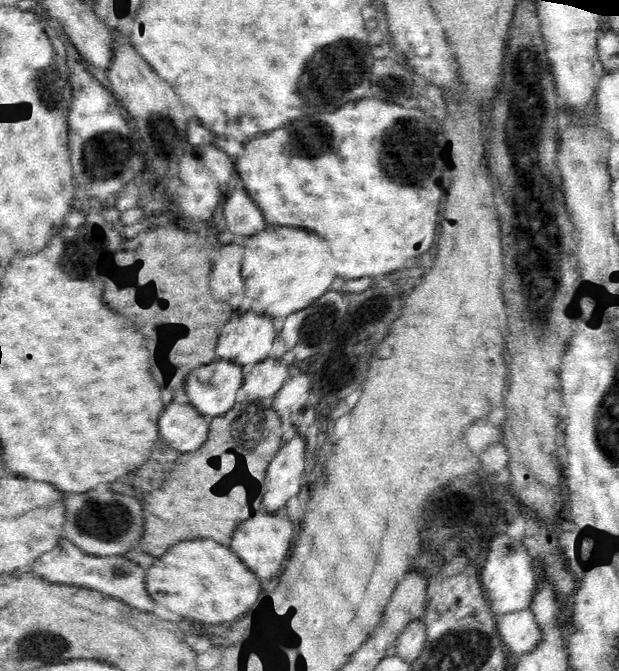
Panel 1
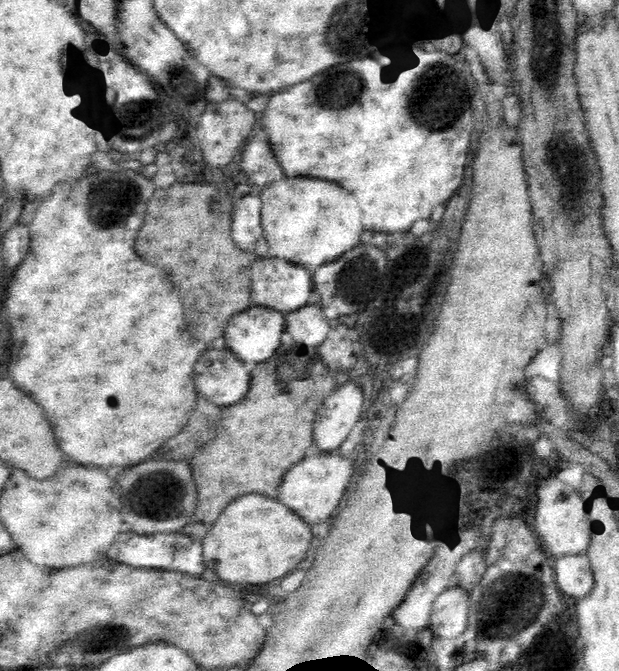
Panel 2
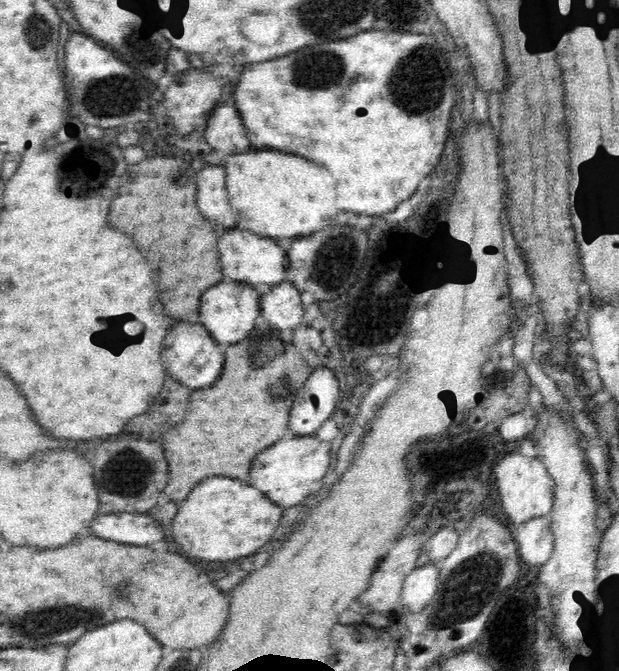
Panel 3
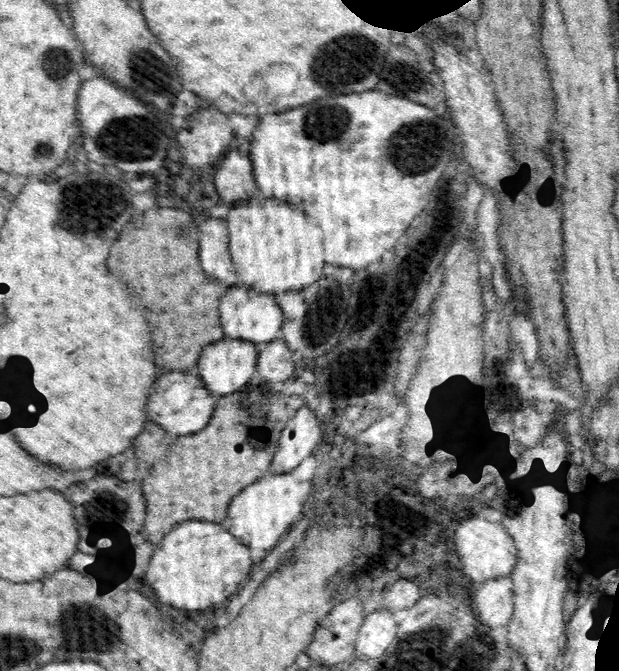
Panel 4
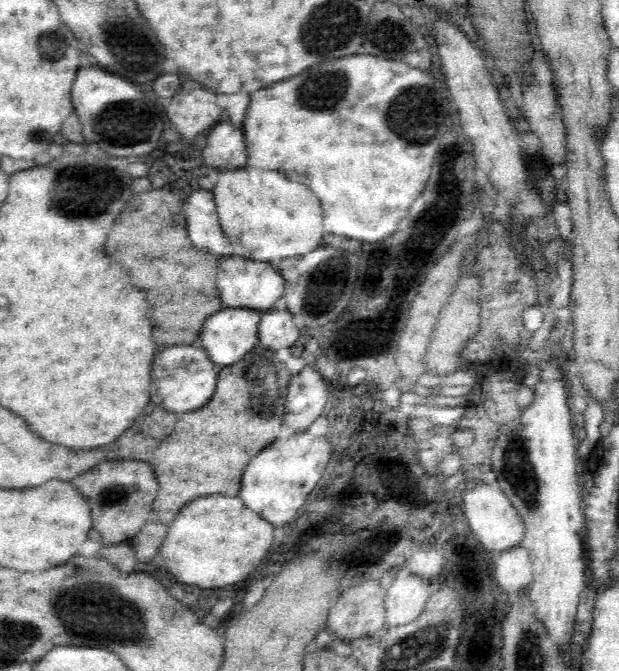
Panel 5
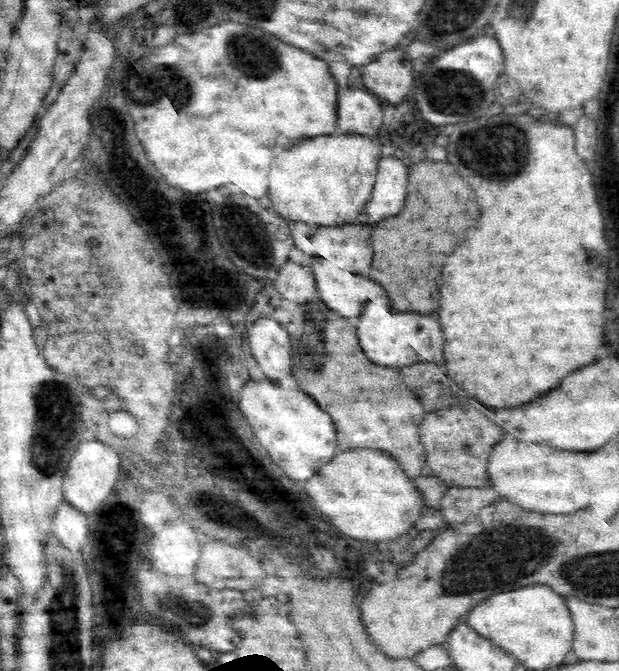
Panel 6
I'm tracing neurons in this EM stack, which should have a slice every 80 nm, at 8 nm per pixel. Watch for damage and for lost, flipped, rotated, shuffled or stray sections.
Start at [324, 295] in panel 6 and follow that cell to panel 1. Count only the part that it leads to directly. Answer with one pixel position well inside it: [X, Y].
[213, 390]

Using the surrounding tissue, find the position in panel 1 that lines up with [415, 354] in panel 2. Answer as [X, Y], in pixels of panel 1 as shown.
[359, 389]

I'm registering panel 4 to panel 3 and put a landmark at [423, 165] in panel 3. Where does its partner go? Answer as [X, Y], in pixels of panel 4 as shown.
[406, 221]

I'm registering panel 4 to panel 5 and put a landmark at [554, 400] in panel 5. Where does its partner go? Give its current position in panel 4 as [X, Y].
[555, 429]

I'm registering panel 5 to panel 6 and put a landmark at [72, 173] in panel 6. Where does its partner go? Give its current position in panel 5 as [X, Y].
[492, 205]

